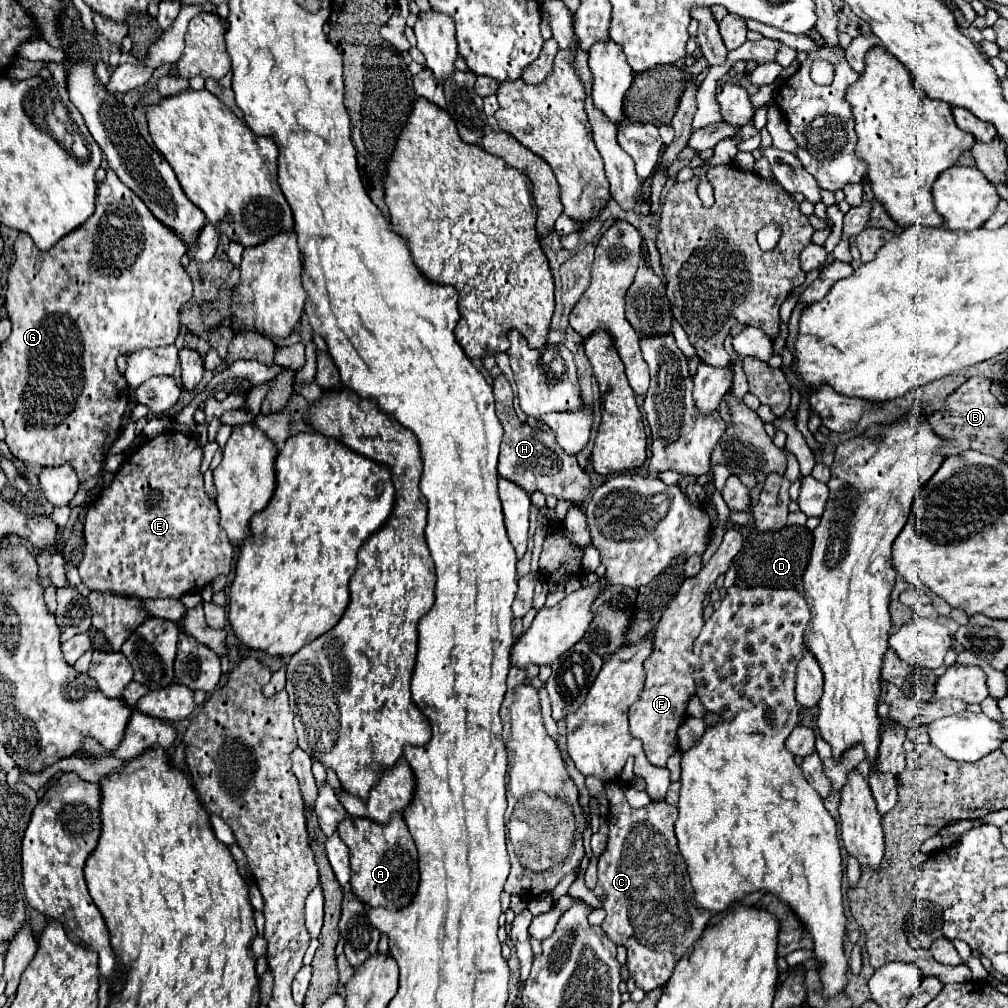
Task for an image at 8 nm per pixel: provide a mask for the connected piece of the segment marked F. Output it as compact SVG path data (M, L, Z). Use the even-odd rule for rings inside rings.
M730 528L724 534L724 540L716 554L708 560L708 564L692 578L686 578L680 590L676 592L674 600L664 610L658 626L656 626L656 640L654 652L644 662L646 682L640 698L630 706L630 732L638 740L642 740L644 754L650 764L664 768L666 760L678 750L678 736L676 730L686 718L686 704L694 694L694 664L696 656L692 654L692 644L700 634L704 620L702 620L702 600L706 598L706 588L714 584L718 574L724 574L724 568L730 568L732 558L742 548L742 534L736 528Z

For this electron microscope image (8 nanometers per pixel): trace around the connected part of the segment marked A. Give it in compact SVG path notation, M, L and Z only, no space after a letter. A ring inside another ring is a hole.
M394 812L386 824L378 824L368 818L344 818L338 824L338 834L350 850L352 892L370 906L384 906L390 910L400 910L400 906L408 906L414 896L414 888L418 888L418 854L416 854L414 840L408 832L408 826L406 826L402 814Z

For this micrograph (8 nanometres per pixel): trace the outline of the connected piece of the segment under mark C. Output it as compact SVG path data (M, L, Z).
M614 780L614 782L606 782L606 784L604 784L606 798L608 798L608 802L610 802L610 814L608 814L610 834L608 834L606 850L604 850L602 856L598 858L598 886L594 888L594 894L596 894L598 898L604 896L604 900L602 900L602 906L604 906L604 910L606 910L606 918L604 918L604 922L602 922L604 934L606 934L614 944L622 944L622 946L626 948L626 954L628 954L626 966L628 966L628 972L630 972L632 980L636 982L638 988L642 988L644 992L650 992L650 990L660 988L660 986L666 984L666 980L668 980L670 974L672 974L674 962L700 938L704 926L706 926L708 920L712 918L712 912L698 908L698 904L696 904L696 900L694 900L694 892L692 892L692 884L690 884L690 878L688 878L688 872L686 872L686 864L684 864L684 858L682 858L682 854L680 854L680 850L678 850L676 836L674 836L674 822L676 822L676 816L678 816L676 806L670 806L670 804L666 804L664 800L660 800L660 802L654 802L654 800L652 800L652 802L650 802L648 806L644 806L644 808L630 808L628 802L626 802L626 798L624 798L624 788L626 788L626 784L620 782L620 780Z

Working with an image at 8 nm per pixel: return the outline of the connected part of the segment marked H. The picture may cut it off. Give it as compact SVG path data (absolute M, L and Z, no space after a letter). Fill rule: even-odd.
M500 374L494 380L492 390L496 396L496 416L504 428L504 438L502 438L502 448L500 448L500 464L498 464L500 476L504 476L510 482L516 482L528 494L540 490L546 496L570 500L572 504L584 504L584 500L590 492L590 478L578 466L576 456L566 454L558 446L556 434L552 430L536 430L518 420L514 406L512 406L512 388L504 374Z

